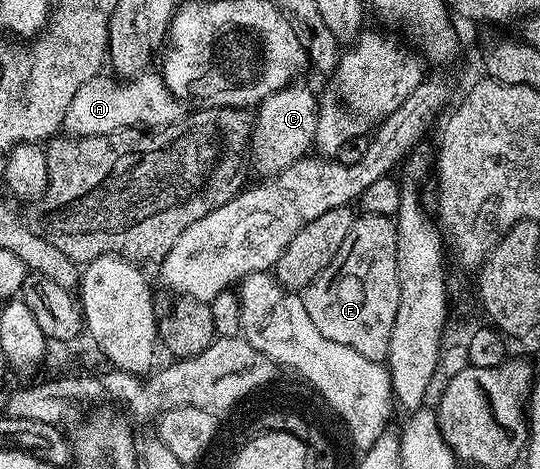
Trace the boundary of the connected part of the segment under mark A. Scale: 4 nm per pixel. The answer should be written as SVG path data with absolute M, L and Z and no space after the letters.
M147 71L123 81L112 79L99 73L96 78L92 78L80 87L68 107L68 112L65 113L63 130L69 136L78 138L107 135L130 127L157 129L167 127L183 118L183 102L167 89L161 74Z

